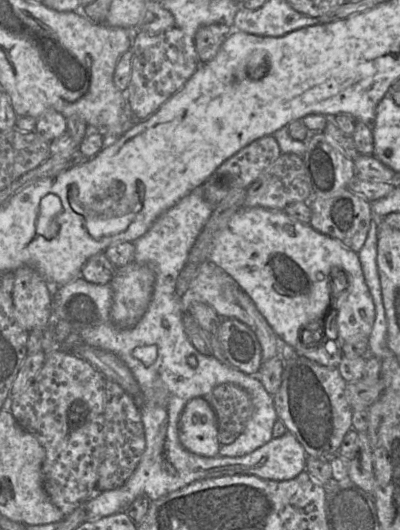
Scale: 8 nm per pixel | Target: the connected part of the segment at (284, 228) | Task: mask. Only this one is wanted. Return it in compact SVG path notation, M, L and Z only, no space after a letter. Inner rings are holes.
M262 207L239 209L229 218L225 228L223 228L214 239L208 260L224 270L239 284L239 286L251 297L257 309L267 320L276 335L287 345L293 348L297 345L297 343L299 343L302 348L307 348L308 346L313 347L316 345L311 342L313 339L315 339L313 335L317 335L314 325L316 324L315 321L318 321L319 319L322 323L322 334L317 335L317 338L320 339L325 336L324 339L327 341L338 340L342 343L359 341L368 338L373 329L376 317L375 304L369 288L365 282L358 253L346 247L341 241L316 231L309 224L304 224L291 218L286 214L284 210L270 210ZM333 322L335 323L337 329L336 339L327 337L328 326Z

